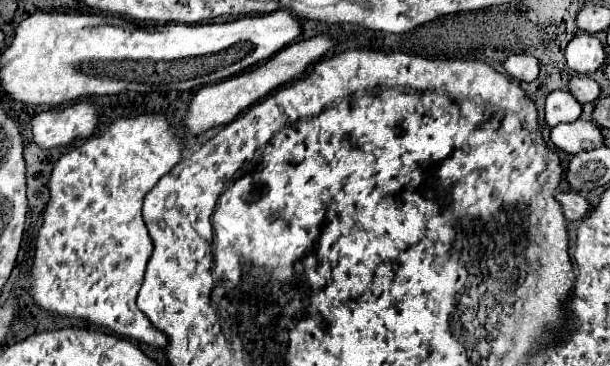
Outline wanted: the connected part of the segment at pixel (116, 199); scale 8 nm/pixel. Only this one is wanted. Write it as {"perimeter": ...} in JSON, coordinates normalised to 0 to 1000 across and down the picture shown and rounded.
{"perimeter":[[[241,309],[228,320],[192,320],[172,342],[166,363],[143,380],[139,396],[100,423],[77,500],[84,544],[61,642],[61,686],[54,708],[51,806],[61,833],[110,866],[143,872],[189,904],[192,915],[270,948],[274,921],[257,904],[221,833],[249,664],[231,598],[231,555],[238,527],[290,445],[293,429],[300,429],[300,407],[303,385],[274,325],[267,314]]]}

